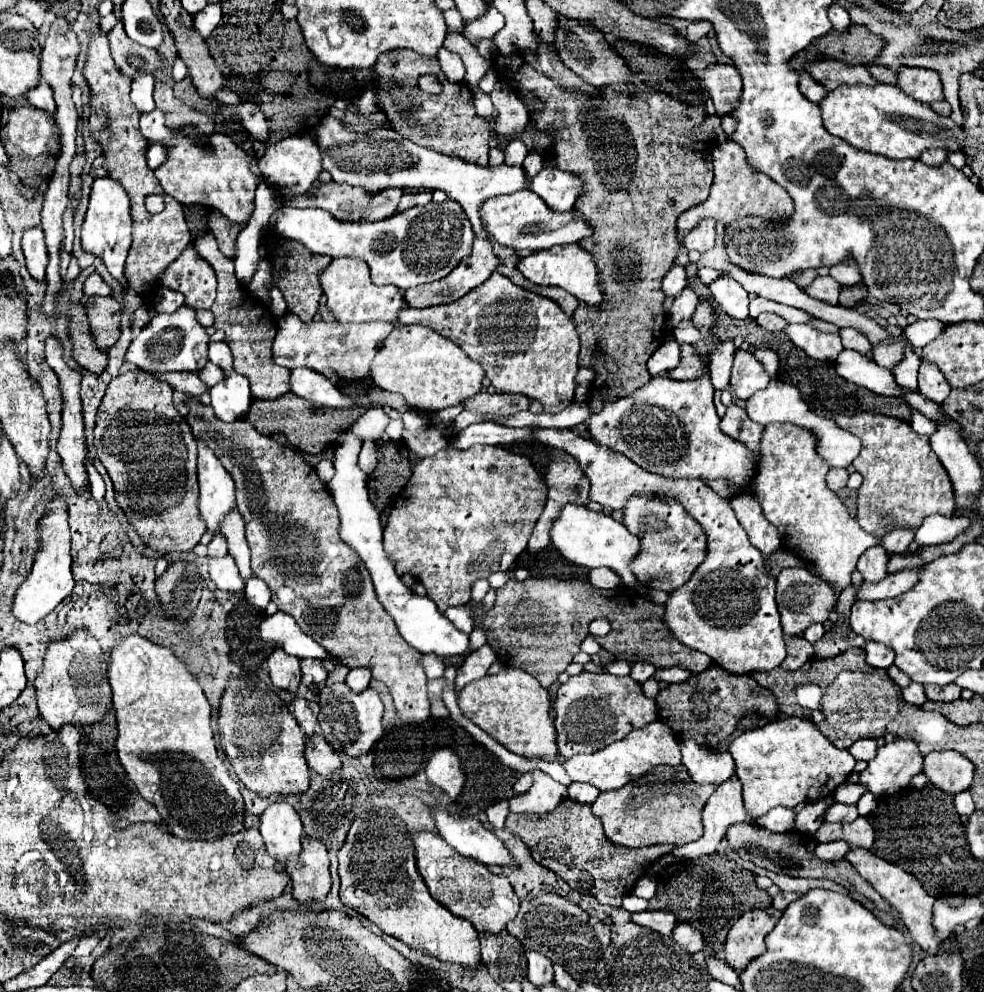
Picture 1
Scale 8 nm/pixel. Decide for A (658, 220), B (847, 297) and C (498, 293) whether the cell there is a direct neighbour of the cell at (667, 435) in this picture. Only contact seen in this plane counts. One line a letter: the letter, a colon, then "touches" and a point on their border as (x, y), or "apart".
A: touches (617, 401)
B: apart
C: touches (559, 411)

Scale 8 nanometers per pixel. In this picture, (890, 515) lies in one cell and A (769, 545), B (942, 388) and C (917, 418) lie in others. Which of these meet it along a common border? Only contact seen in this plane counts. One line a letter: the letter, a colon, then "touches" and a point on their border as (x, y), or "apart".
A: apart
B: apart
C: touches (917, 431)

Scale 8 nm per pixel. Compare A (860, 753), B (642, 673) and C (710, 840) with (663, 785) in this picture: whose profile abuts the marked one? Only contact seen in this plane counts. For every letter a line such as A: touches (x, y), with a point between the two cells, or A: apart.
A: apart
B: apart
C: touches (693, 841)

